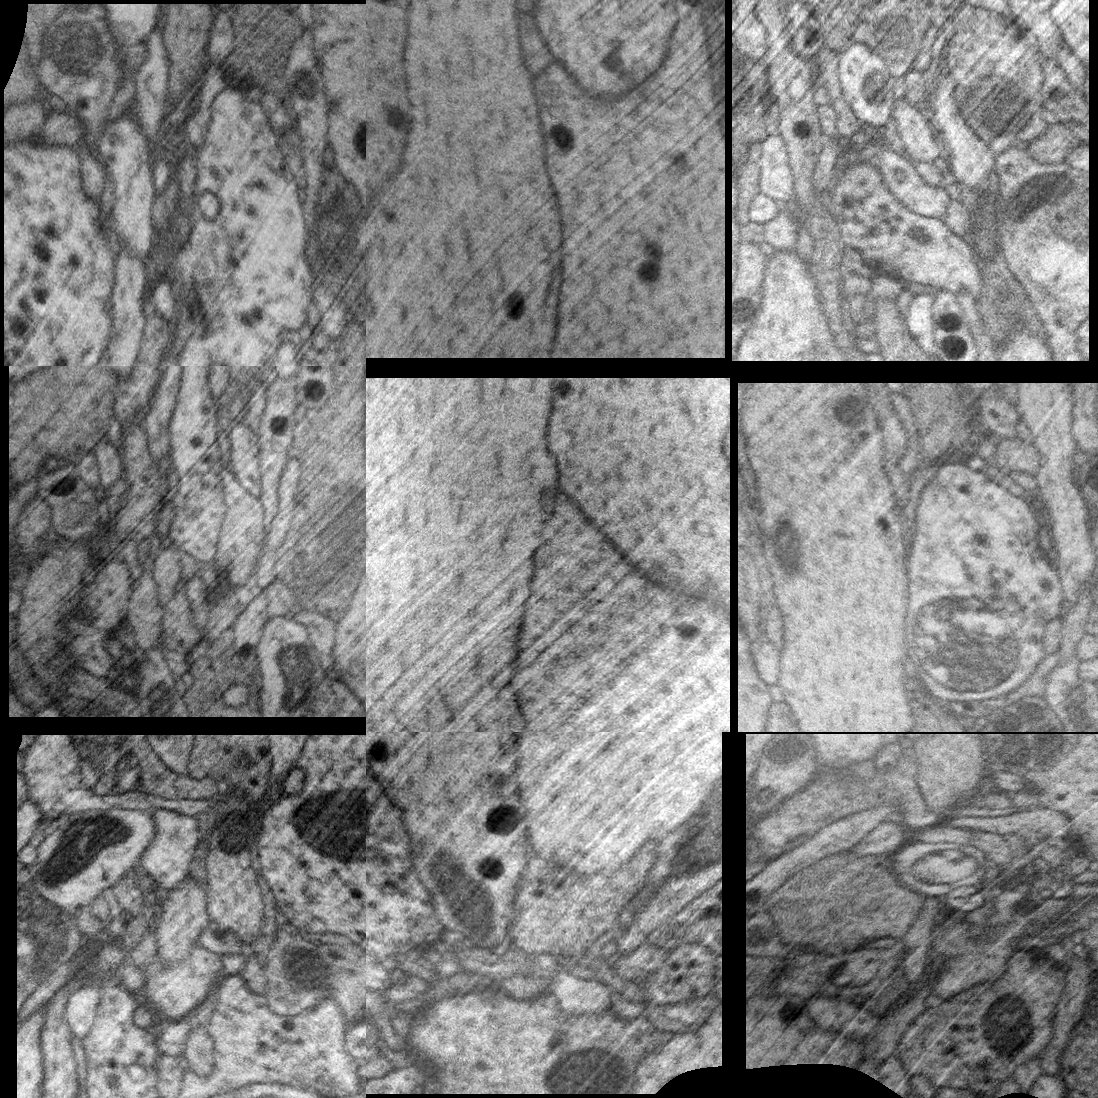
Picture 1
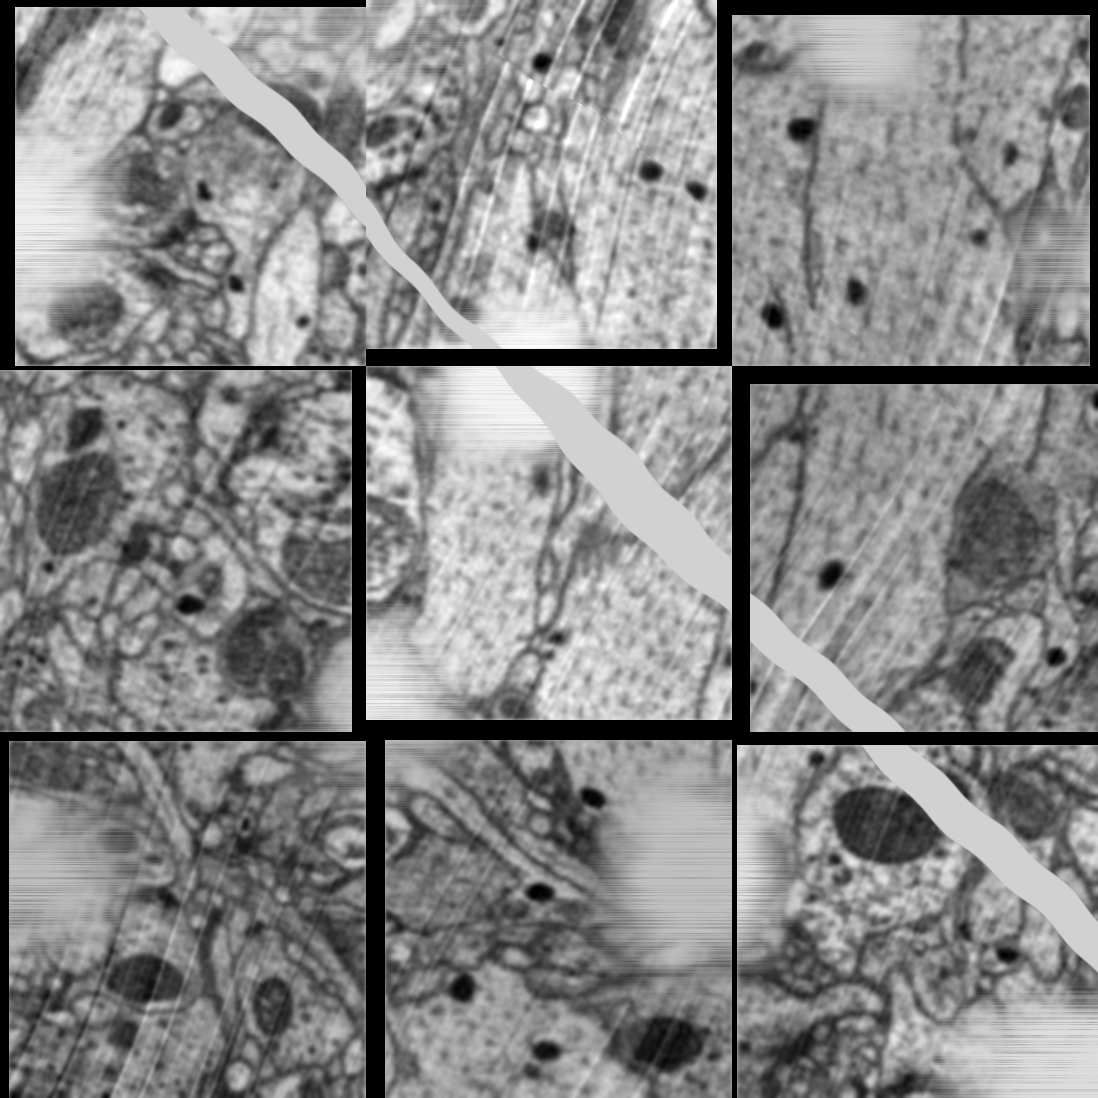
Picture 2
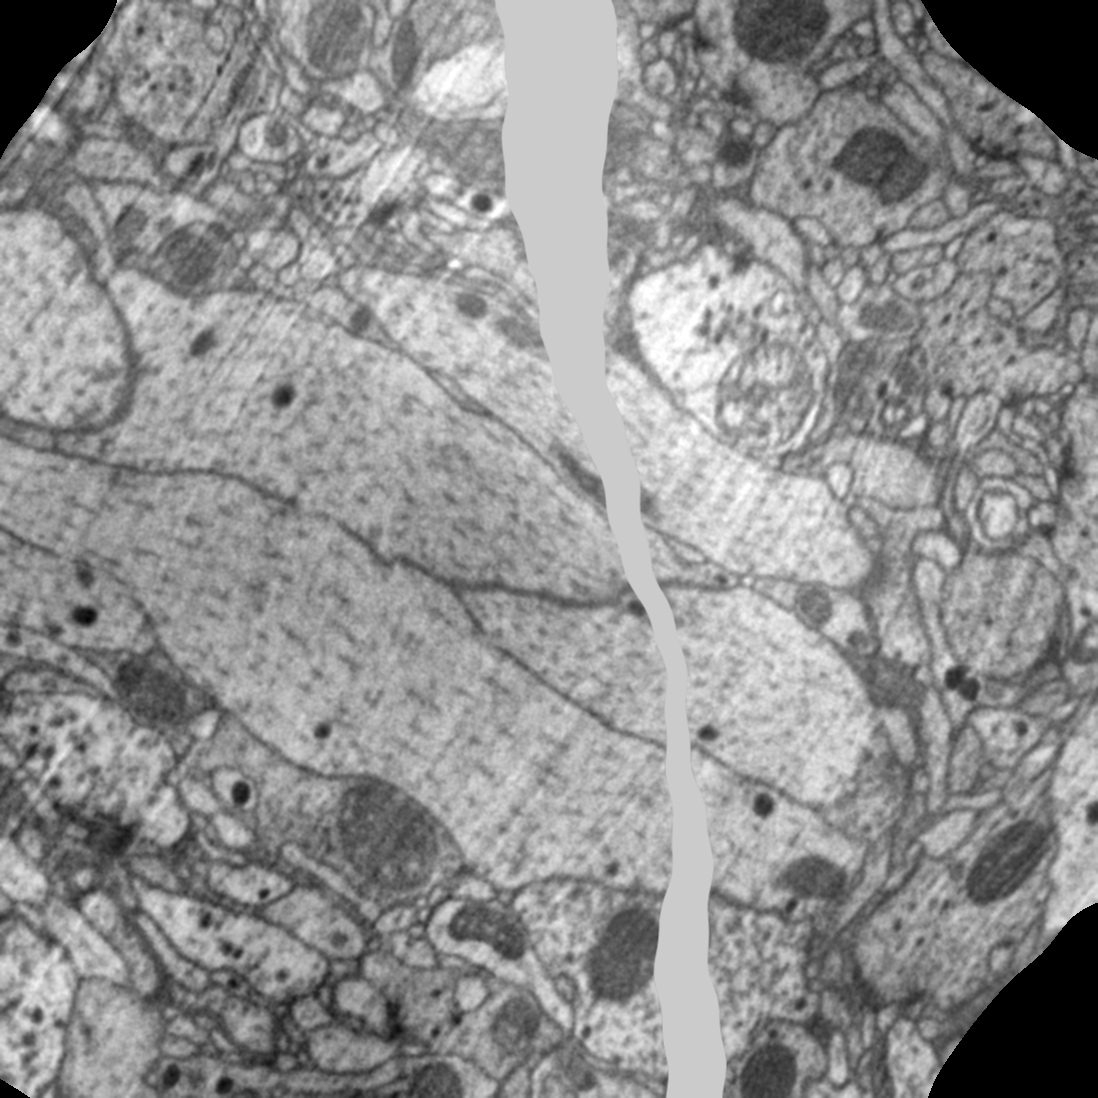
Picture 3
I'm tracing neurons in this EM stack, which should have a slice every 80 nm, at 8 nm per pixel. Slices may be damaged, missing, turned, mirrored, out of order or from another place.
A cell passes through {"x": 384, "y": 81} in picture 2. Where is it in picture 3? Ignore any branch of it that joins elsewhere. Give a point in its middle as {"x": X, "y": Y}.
{"x": 339, "y": 157}

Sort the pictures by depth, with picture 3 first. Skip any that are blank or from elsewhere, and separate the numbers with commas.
3, 1, 2

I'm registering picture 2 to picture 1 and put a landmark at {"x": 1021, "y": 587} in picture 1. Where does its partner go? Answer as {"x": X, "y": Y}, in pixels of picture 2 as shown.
{"x": 283, "y": 483}

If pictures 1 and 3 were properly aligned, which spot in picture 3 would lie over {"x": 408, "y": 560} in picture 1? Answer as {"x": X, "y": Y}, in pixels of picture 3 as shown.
{"x": 428, "y": 745}

